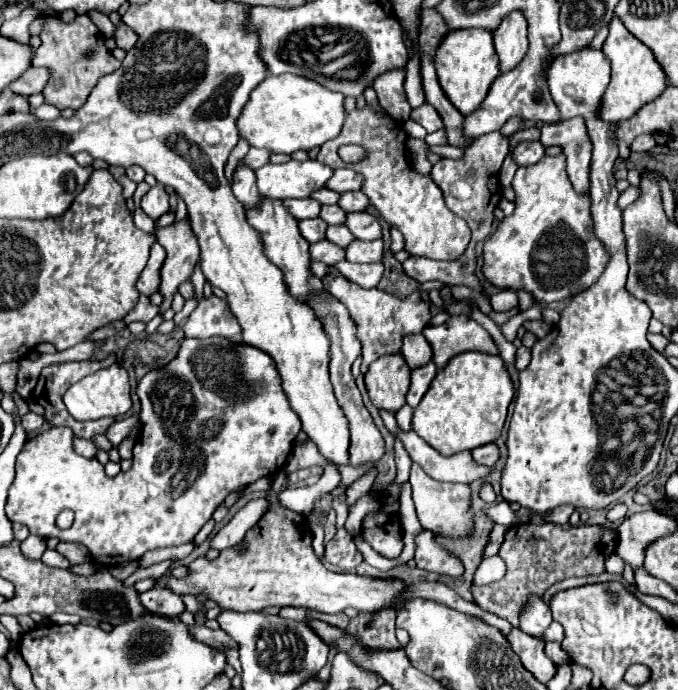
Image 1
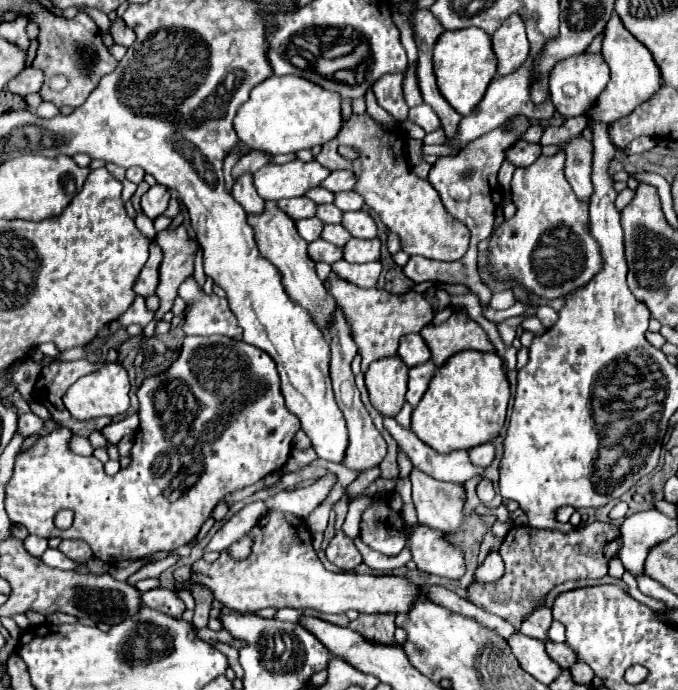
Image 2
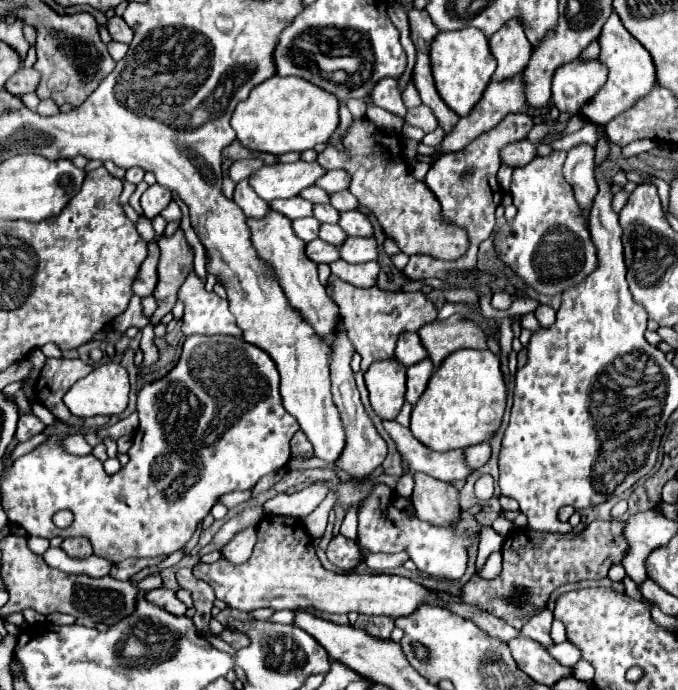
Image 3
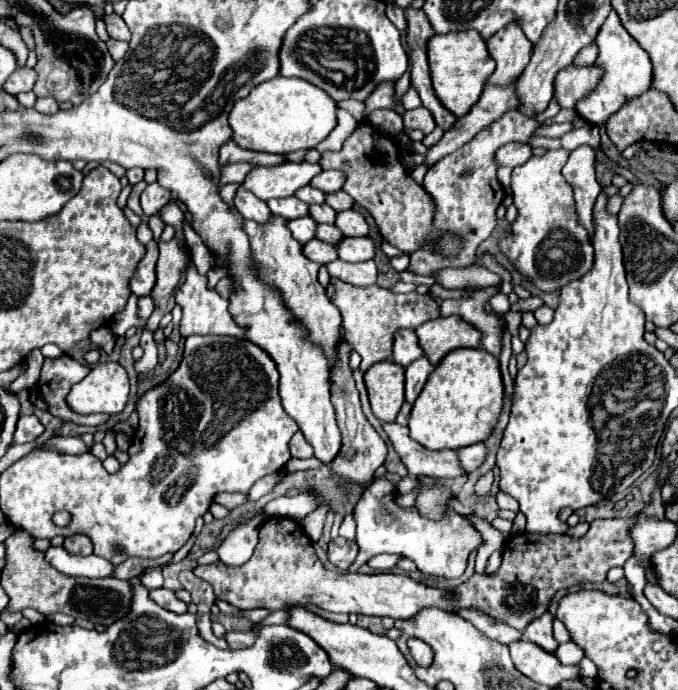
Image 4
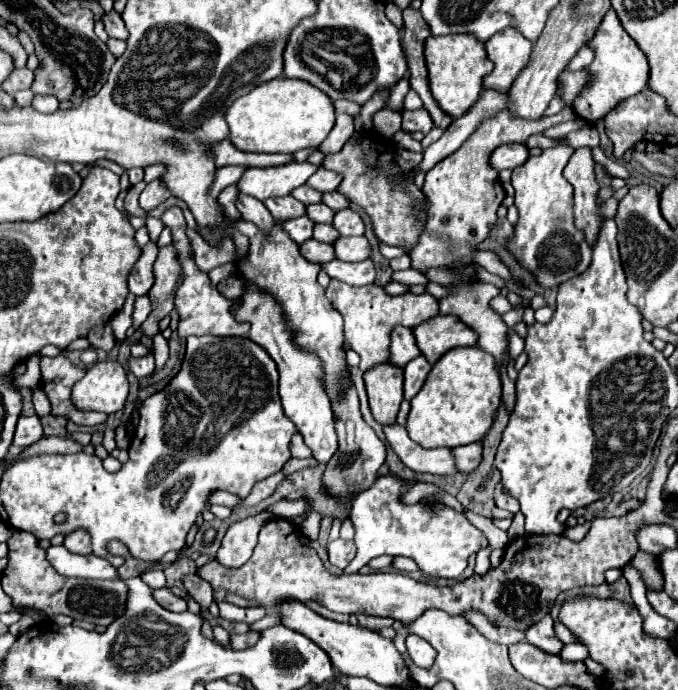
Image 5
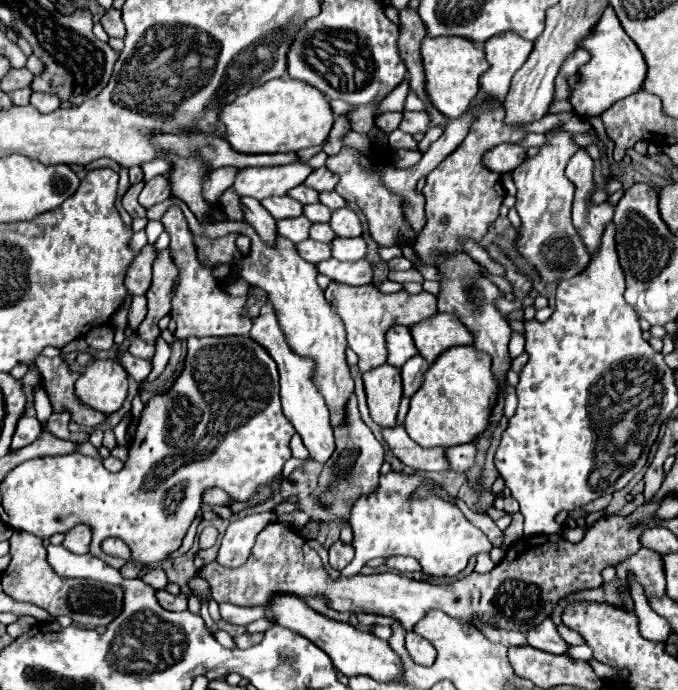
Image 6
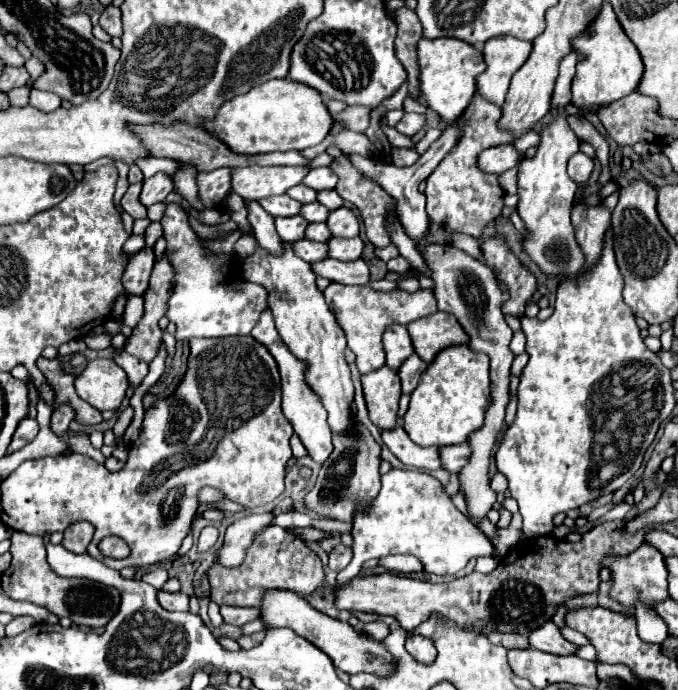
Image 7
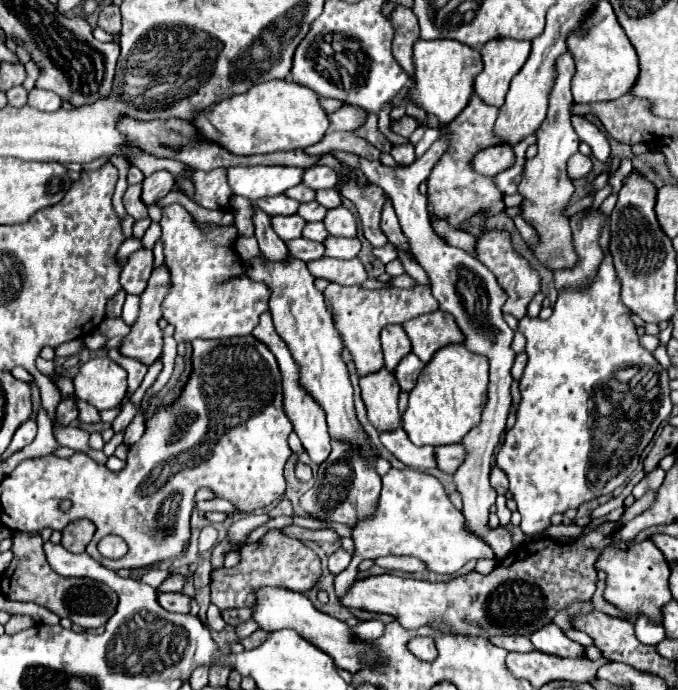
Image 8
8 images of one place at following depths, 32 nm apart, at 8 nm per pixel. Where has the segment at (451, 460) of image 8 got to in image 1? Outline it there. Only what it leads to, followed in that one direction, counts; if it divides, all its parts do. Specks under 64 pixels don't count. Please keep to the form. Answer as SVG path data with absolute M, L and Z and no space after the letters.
M486 444L486 446L480 446L476 450L472 450L472 456L478 464L486 464L486 466L494 466L500 458L500 450L496 444Z

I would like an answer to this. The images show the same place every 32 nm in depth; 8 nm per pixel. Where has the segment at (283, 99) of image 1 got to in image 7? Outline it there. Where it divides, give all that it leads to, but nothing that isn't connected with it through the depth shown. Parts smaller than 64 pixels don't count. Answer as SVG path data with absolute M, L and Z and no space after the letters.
M280 78L254 86L248 94L236 96L232 102L226 102L216 112L214 122L206 122L206 130L226 142L232 152L250 156L316 146L328 136L332 122L334 120L324 106L320 92L294 80Z

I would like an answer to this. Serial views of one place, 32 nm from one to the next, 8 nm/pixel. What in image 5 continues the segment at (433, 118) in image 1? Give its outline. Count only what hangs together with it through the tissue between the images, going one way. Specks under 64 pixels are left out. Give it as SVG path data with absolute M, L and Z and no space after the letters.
M424 108L412 110L412 112L404 110L404 122L402 122L402 130L404 132L416 132L416 130L420 130L420 132L428 134L432 128L434 128L432 118L428 116L428 112L424 112Z

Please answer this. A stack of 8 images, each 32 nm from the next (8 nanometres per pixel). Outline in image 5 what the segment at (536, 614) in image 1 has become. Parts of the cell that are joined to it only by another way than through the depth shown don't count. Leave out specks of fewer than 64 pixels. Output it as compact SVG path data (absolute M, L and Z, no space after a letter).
M550 614L544 616L544 620L532 624L532 628L528 628L524 634L526 634L526 640L530 644L542 648L544 652L558 654L560 648L562 648L562 642L554 634L554 620L552 620Z

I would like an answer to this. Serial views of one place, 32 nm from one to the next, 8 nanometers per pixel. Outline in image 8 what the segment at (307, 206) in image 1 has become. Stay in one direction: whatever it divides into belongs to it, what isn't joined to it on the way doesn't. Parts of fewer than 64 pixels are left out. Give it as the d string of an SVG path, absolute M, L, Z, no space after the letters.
M286 194L270 196L270 198L264 198L264 200L256 200L256 204L270 216L292 216L292 214L298 212L298 206L300 206L300 202L288 198Z

